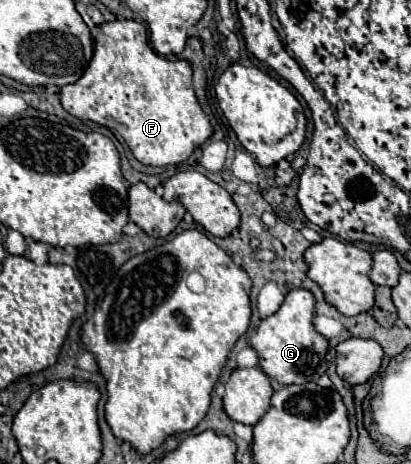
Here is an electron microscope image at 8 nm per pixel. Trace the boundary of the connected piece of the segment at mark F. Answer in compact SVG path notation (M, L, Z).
M136 20L104 22L100 26L92 26L90 32L94 38L94 56L78 82L60 88L62 108L80 120L92 120L112 132L118 132L134 158L146 166L168 166L188 160L190 154L212 136L208 116L200 108L192 88L192 62L184 58L170 60L154 52L148 44L146 26Z

